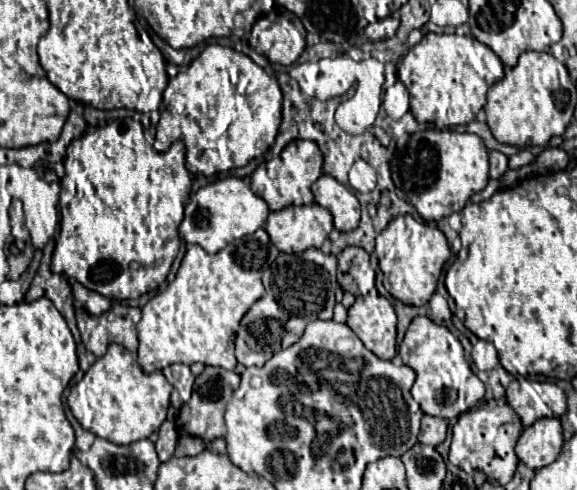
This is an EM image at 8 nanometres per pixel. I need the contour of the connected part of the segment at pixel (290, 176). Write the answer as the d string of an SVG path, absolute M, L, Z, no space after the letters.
M296 140L292 144L288 144L280 156L262 162L254 174L252 174L252 192L256 196L260 196L268 208L274 210L282 210L286 206L302 206L302 204L312 204L312 190L310 186L322 176L322 152L314 142L308 140Z

